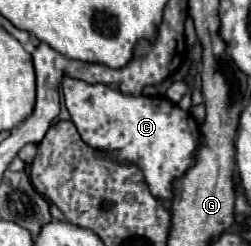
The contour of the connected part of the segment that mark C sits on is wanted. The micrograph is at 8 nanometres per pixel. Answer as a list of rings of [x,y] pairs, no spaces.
[[[72,78],[62,80],[62,92],[72,122],[86,144],[104,150],[114,160],[136,164],[156,198],[172,198],[172,182],[194,164],[194,152],[198,150],[200,130],[190,112],[180,110],[168,98],[126,96],[110,86],[90,86]]]

